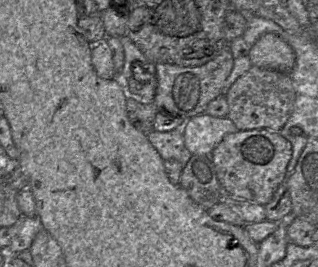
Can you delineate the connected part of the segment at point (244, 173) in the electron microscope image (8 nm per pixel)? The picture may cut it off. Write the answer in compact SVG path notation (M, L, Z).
M252 129L228 134L210 154L224 195L263 206L272 199L276 188L283 183L291 156L292 147L288 140L279 131L269 129Z

